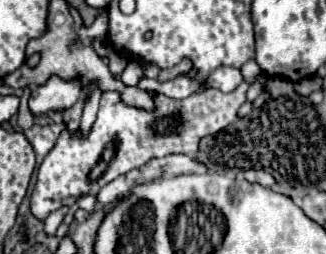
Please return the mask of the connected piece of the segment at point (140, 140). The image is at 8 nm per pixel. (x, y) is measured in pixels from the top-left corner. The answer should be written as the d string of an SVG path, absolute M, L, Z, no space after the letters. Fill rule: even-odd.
M247 82L239 84L229 94L209 88L205 92L191 94L185 100L171 100L163 94L153 94L155 112L145 112L145 110L125 106L117 92L103 92L101 108L89 138L81 140L81 134L71 138L69 132L65 130L59 136L55 148L41 162L35 190L31 196L31 214L43 222L49 216L49 212L61 208L65 202L71 202L71 204L77 202L69 198L99 194L99 190L107 186L111 180L115 180L121 174L127 174L137 166L143 166L153 158L163 158L169 154L195 154L197 144L203 136L217 134L237 118L237 110L245 102L247 88L249 88ZM165 118L175 118L177 130L157 134L153 130L153 124ZM93 170L97 170L97 178L93 178Z

